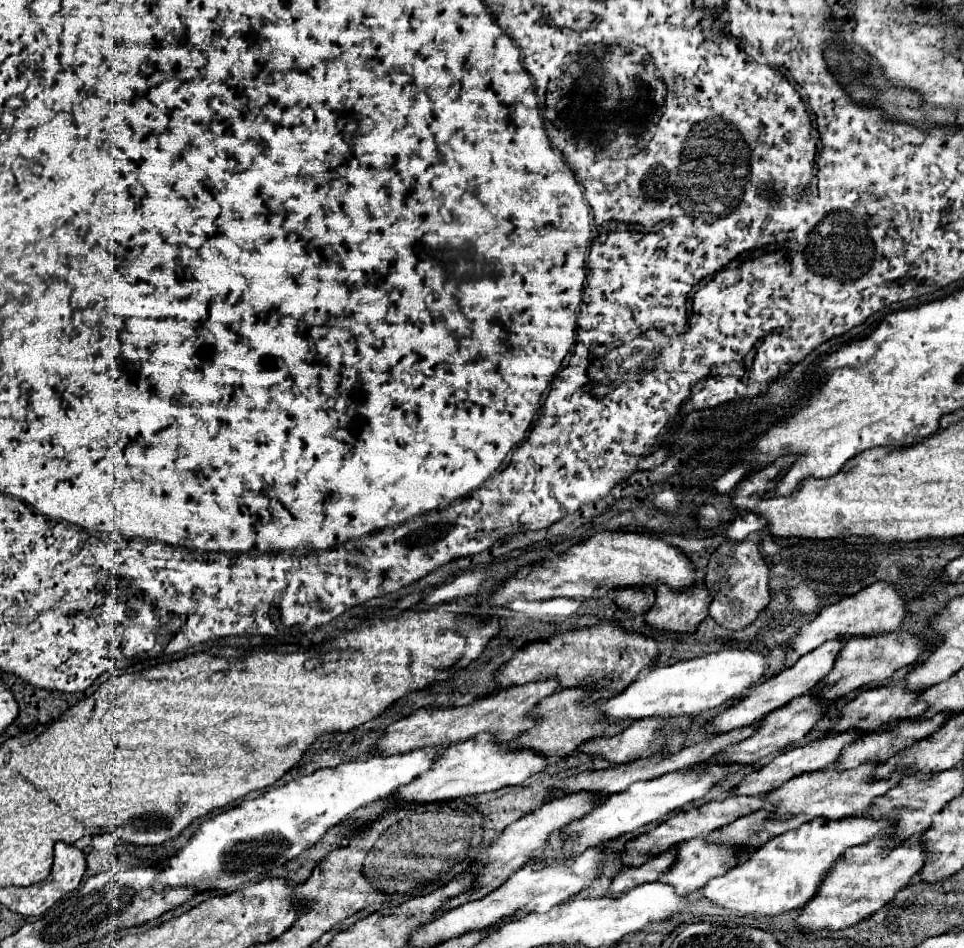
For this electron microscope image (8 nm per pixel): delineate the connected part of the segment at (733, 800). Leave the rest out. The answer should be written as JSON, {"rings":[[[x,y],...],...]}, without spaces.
{"rings":[[[734,795],[734,797],[726,797],[724,801],[710,801],[710,803],[704,803],[700,807],[680,811],[680,813],[672,815],[670,819],[666,819],[664,823],[660,823],[658,827],[654,827],[650,831],[642,833],[640,837],[628,841],[624,851],[622,851],[622,865],[624,867],[640,867],[642,863],[646,863],[646,859],[660,855],[660,853],[668,851],[670,847],[676,847],[676,845],[690,841],[690,839],[704,837],[704,835],[736,821],[738,817],[750,815],[750,813],[760,811],[760,809],[766,809],[766,801],[762,801],[762,797],[738,797],[738,795]]]}

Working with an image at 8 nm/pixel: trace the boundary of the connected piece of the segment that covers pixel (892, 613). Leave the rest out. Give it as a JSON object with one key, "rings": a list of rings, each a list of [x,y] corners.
{"rings":[[[874,583],[862,591],[858,591],[856,595],[844,597],[842,601],[838,601],[836,605],[824,607],[822,613],[800,627],[800,631],[794,635],[794,639],[790,643],[782,643],[782,649],[786,653],[786,661],[784,661],[784,669],[792,667],[798,657],[814,651],[816,647],[820,647],[826,641],[832,639],[840,639],[840,637],[858,637],[858,635],[880,635],[882,631],[896,631],[900,627],[904,619],[904,603],[898,597],[898,593],[894,591],[892,585],[888,583]]]}

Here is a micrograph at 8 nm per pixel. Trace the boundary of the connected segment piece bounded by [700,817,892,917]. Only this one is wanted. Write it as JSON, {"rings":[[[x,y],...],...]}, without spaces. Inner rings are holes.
{"rings":[[[850,817],[842,821],[826,821],[814,819],[804,823],[798,831],[786,831],[774,839],[770,839],[764,847],[760,847],[746,863],[736,865],[728,873],[710,879],[702,887],[704,899],[710,903],[736,911],[742,917],[748,915],[780,915],[792,909],[804,907],[812,897],[818,885],[822,883],[826,871],[834,865],[834,861],[848,849],[874,839],[874,835],[882,835],[890,831],[892,821],[880,819],[874,821],[870,817]]]}

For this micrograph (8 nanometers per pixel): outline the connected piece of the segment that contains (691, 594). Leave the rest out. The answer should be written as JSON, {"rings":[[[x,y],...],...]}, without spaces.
{"rings":[[[702,583],[686,591],[672,591],[666,585],[658,585],[656,603],[644,615],[644,621],[666,633],[694,633],[706,619],[708,605],[710,593]]]}

